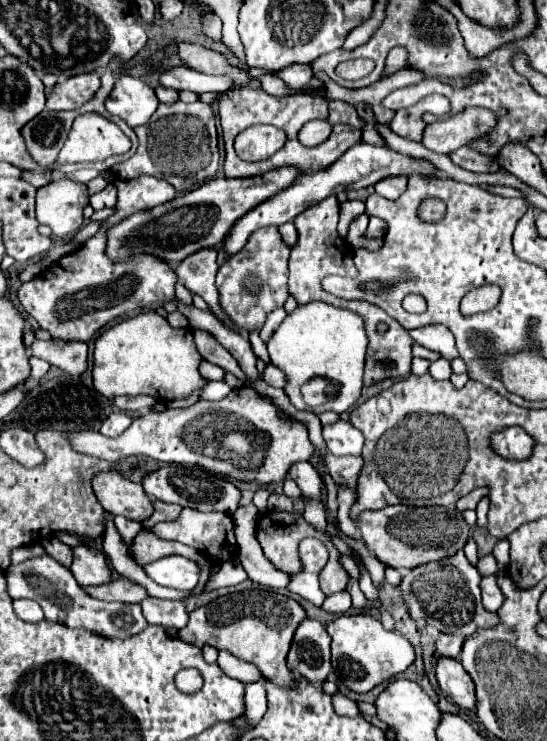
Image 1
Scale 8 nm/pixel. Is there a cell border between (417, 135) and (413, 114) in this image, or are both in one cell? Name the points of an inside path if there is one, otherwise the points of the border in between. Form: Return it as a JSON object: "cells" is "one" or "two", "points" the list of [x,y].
{"cells":"one","points":[[412,125]]}

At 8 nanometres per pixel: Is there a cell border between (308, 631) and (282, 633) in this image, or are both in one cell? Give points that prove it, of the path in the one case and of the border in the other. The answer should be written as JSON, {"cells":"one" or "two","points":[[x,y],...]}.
{"cells":"two","points":[[294,673],[287,668],[286,659],[290,652],[295,632],[299,624],[302,624],[306,617]]}

